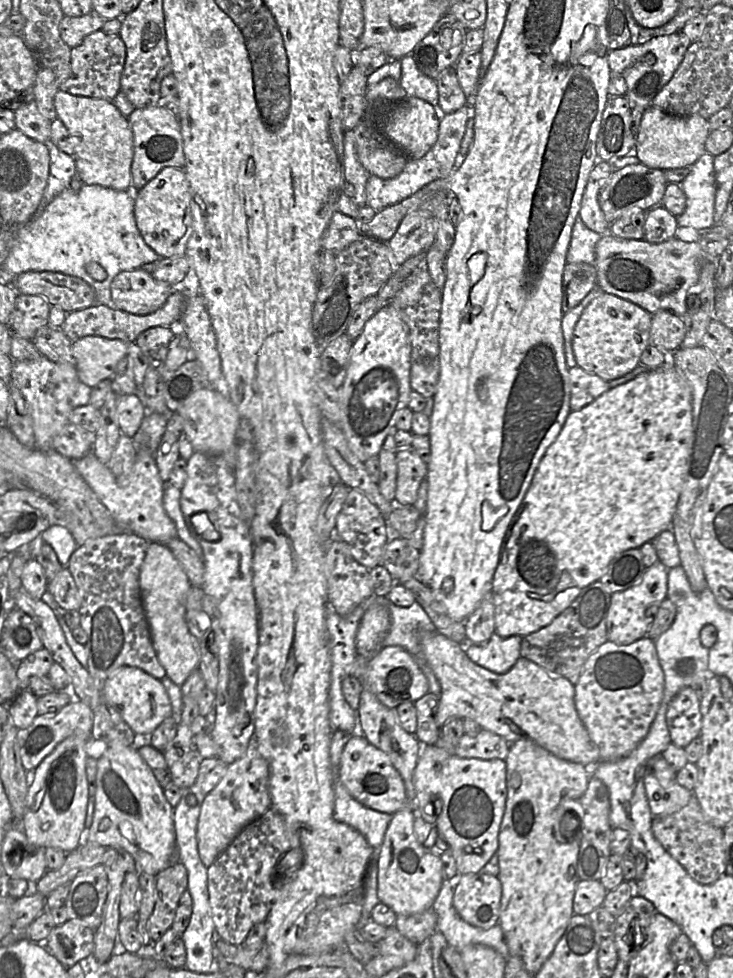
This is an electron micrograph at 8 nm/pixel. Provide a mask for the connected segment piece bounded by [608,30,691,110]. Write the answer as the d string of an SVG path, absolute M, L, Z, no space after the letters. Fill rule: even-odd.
M681 30L672 34L654 37L643 44L630 44L609 51L609 67L613 72L623 75L627 84L627 92L624 96L629 100L631 110L632 106L647 108L652 105L652 100L671 79L690 44L691 41ZM648 52L653 53L656 57L653 65L648 65L643 61L644 55Z

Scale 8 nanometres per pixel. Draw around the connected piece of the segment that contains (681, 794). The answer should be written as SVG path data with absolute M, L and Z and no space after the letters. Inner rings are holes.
M651 774L644 777L644 787L653 817L673 814L685 807L692 798L692 791L682 787L677 782L663 787Z

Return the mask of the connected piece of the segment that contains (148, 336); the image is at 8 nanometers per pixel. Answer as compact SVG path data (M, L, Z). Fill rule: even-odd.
M175 326L151 327L136 338L135 343L148 360L149 366L157 368L162 365L175 330Z

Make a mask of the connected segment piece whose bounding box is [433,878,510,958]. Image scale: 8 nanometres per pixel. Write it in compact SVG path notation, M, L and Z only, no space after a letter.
M444 878L441 889L433 904L437 915L437 929L447 943L457 950L471 944L481 944L493 948L504 957L509 957L502 928L499 924L483 929L464 921L453 907L455 880Z

